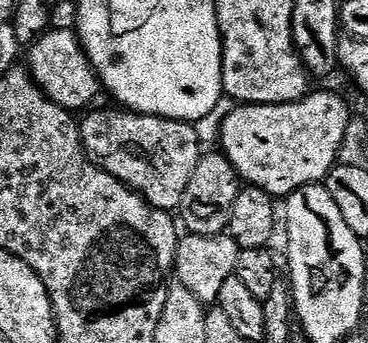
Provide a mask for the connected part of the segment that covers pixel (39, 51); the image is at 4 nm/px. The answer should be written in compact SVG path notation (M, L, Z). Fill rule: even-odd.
M47 30L44 37L29 47L28 54L28 69L34 77L34 83L53 102L60 104L60 108L79 112L78 110L85 111L97 103L94 101L98 98L98 90L100 91L100 77L74 30Z

